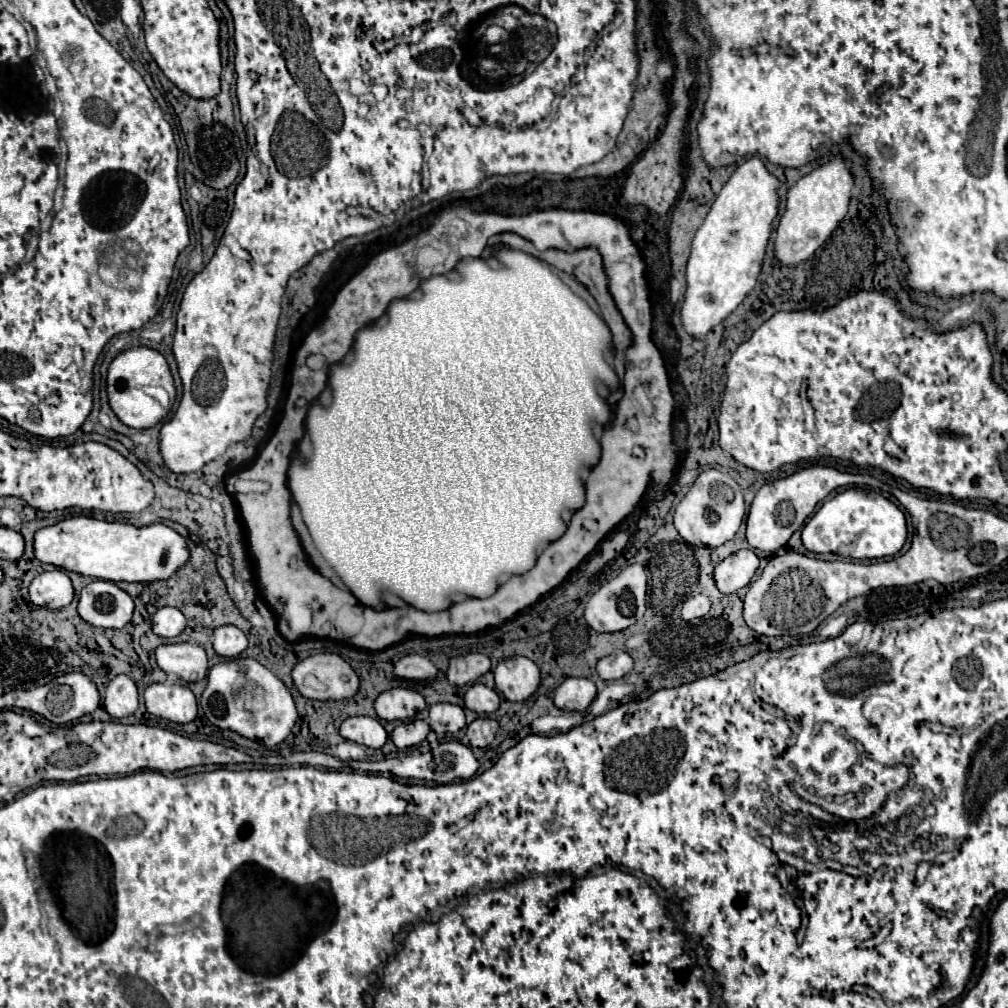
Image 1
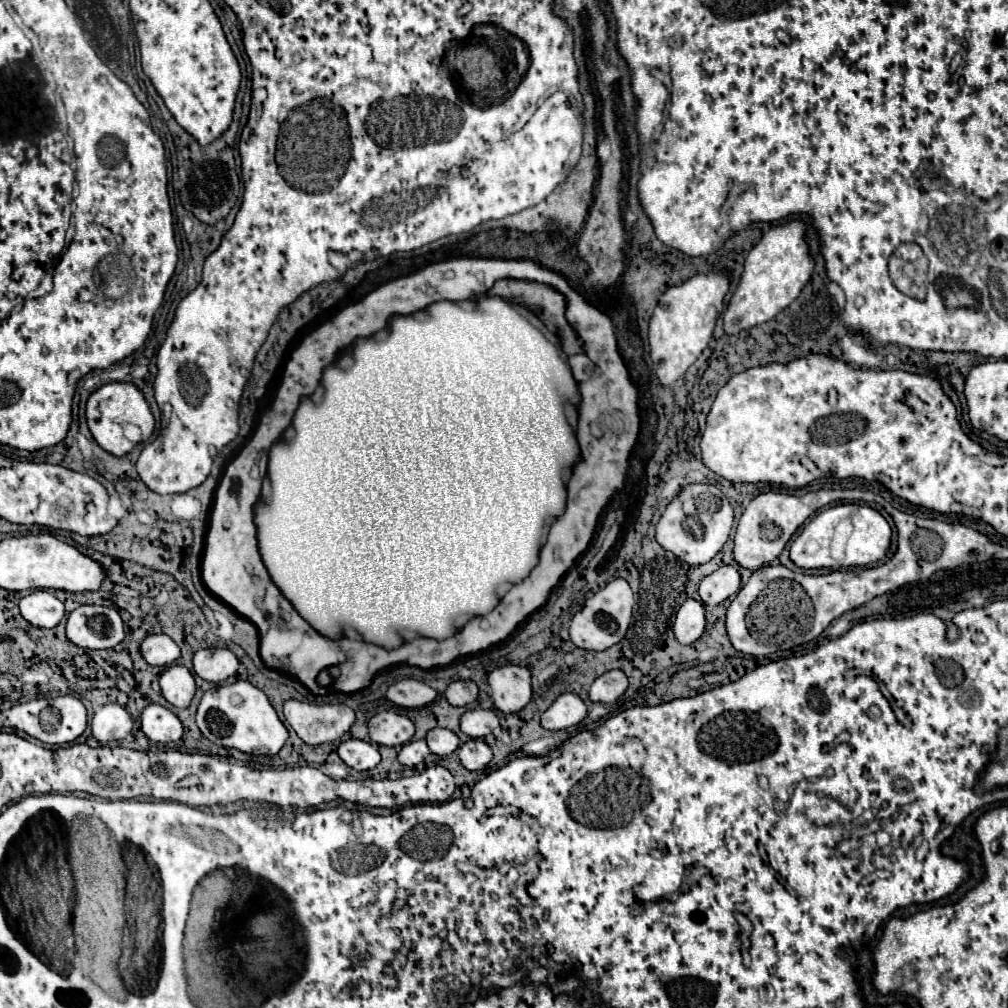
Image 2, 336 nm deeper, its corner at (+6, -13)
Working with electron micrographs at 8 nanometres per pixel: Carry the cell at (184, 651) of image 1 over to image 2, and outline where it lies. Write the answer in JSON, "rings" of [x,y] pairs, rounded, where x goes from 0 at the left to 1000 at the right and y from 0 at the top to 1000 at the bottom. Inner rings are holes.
{"rings":[[[182,660],[166,662],[160,668],[158,678],[160,678],[162,691],[172,701],[188,701],[188,697],[193,689],[193,674],[186,662],[182,662]]]}

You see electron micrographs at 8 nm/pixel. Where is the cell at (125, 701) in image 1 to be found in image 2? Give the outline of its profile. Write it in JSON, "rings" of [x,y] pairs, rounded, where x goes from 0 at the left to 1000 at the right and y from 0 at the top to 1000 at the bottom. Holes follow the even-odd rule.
{"rings":[[[116,697],[102,699],[94,705],[90,713],[90,725],[92,731],[98,737],[108,737],[108,735],[118,735],[126,731],[132,723],[130,709]]]}

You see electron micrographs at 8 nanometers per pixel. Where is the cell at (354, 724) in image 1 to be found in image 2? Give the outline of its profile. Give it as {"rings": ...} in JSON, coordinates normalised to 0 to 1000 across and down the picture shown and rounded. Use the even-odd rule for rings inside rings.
{"rings":[[[358,733],[340,735],[334,745],[336,745],[336,751],[340,753],[340,757],[344,757],[352,765],[370,763],[378,755],[374,741],[370,737],[358,735]]]}

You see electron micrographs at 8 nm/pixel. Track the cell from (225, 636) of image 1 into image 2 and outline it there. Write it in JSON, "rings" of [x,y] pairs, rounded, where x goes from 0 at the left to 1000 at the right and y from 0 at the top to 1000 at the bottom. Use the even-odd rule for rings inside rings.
{"rings":[[[199,644],[191,652],[193,668],[209,678],[219,678],[235,668],[235,652],[227,644]]]}

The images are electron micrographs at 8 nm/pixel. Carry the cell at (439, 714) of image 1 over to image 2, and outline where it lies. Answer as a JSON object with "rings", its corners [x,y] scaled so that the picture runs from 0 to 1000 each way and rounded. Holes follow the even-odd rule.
{"rings":[[[438,721],[428,723],[424,727],[422,735],[424,735],[428,747],[432,747],[432,749],[445,749],[455,741],[455,731],[449,725],[438,723]]]}

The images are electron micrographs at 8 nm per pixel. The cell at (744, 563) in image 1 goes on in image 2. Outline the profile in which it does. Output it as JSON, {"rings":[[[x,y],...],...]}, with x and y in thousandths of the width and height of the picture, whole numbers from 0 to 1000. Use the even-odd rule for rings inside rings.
{"rings":[[[717,561],[693,578],[693,592],[699,600],[713,600],[727,592],[735,582],[735,570],[729,563]]]}

